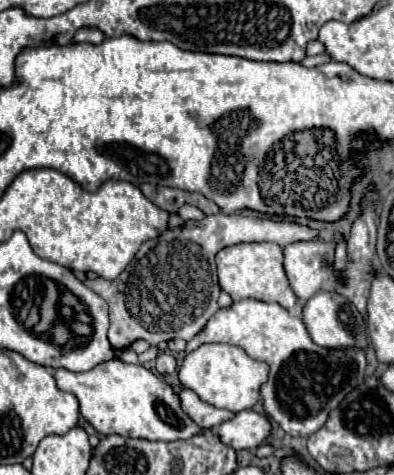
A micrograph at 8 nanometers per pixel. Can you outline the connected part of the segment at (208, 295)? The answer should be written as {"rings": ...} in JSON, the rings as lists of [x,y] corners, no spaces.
{"rings":[[[218,213],[210,215],[204,223],[186,223],[184,227],[164,231],[140,247],[124,275],[114,281],[102,277],[88,279],[86,285],[110,305],[108,339],[112,349],[128,349],[138,339],[146,339],[150,345],[176,337],[190,341],[218,311],[220,285],[214,257],[220,249],[252,241],[272,241],[284,247],[292,241],[310,239],[318,239],[318,233],[304,225]]]}

